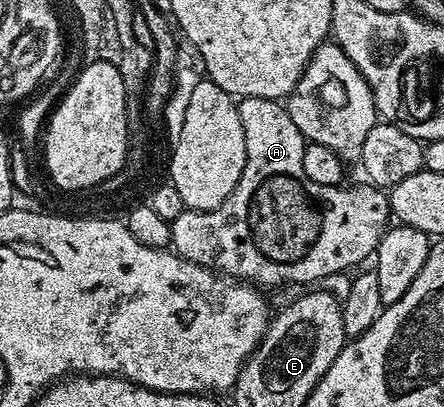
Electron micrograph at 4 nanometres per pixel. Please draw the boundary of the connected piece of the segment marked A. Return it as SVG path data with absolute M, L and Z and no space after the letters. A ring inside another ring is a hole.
M248 96L242 97L238 101L238 106L241 126L245 130L245 154L247 155L245 158L245 170L241 170L241 178L237 182L233 194L229 194L229 198L225 198L225 202L220 208L214 208L208 212L184 210L181 214L177 214L175 220L171 221L170 247L173 249L175 255L179 256L182 260L192 260L194 264L210 268L211 271L218 272L232 280L250 282L252 285L262 286L264 289L275 288L278 284L307 284L305 286L311 286L316 283L314 280L323 280L326 276L335 276L338 272L343 272L346 268L351 268L354 264L361 263L366 256L370 257L375 249L379 247L383 233L387 231L389 221L392 219L391 202L388 193L382 188L376 188L370 182L355 184L352 188L343 188L344 186L340 186L339 184L317 186L317 182L312 182L306 176L305 166L301 166L305 141L301 130L297 130L293 118L289 118L286 107L278 100L249 98Z

